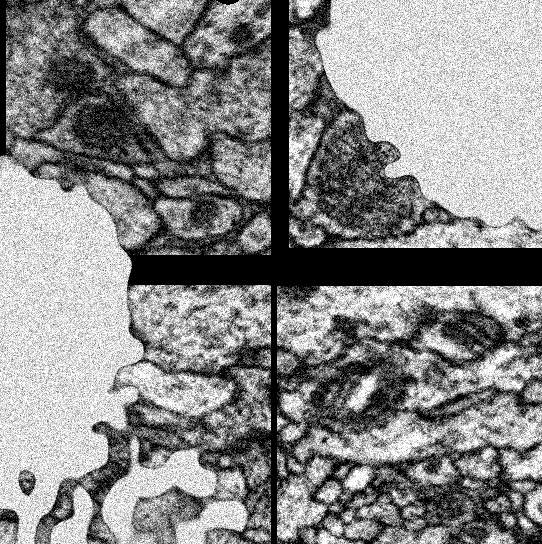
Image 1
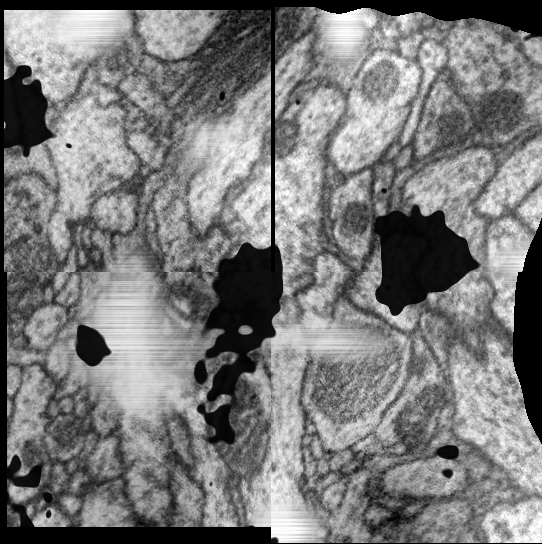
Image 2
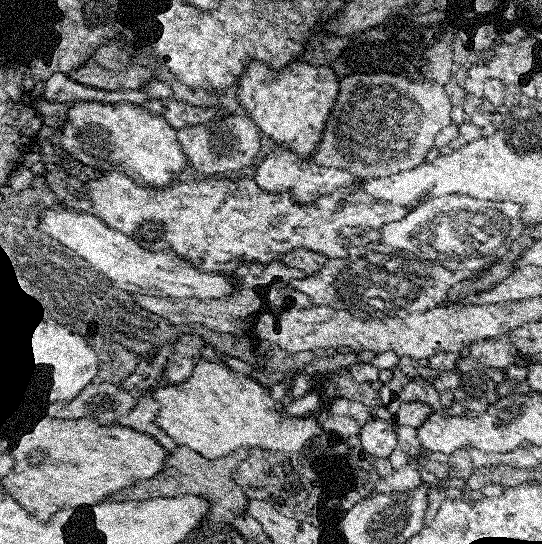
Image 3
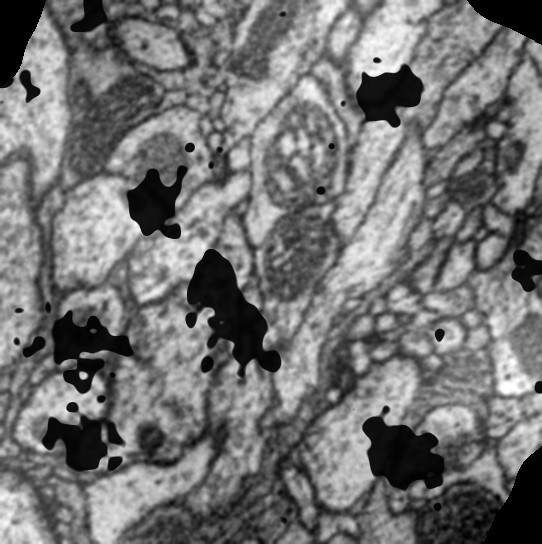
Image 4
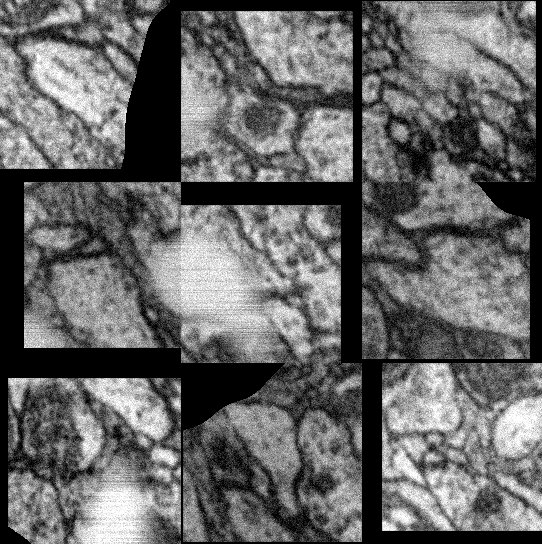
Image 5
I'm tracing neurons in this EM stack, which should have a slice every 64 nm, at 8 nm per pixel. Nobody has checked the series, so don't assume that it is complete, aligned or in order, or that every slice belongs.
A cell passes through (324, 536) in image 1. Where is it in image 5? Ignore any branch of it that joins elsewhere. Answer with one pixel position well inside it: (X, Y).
(160, 454)

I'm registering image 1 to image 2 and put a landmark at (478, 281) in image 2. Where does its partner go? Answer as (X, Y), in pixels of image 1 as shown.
(258, 58)

